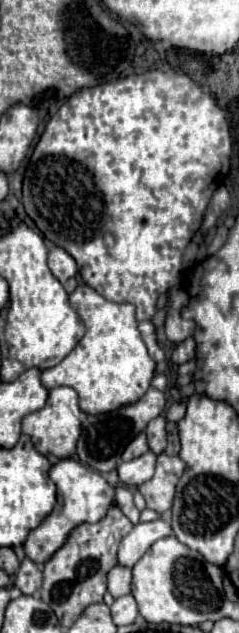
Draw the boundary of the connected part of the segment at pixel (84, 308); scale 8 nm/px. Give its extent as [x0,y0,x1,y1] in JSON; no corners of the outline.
[42,285,156,415]

